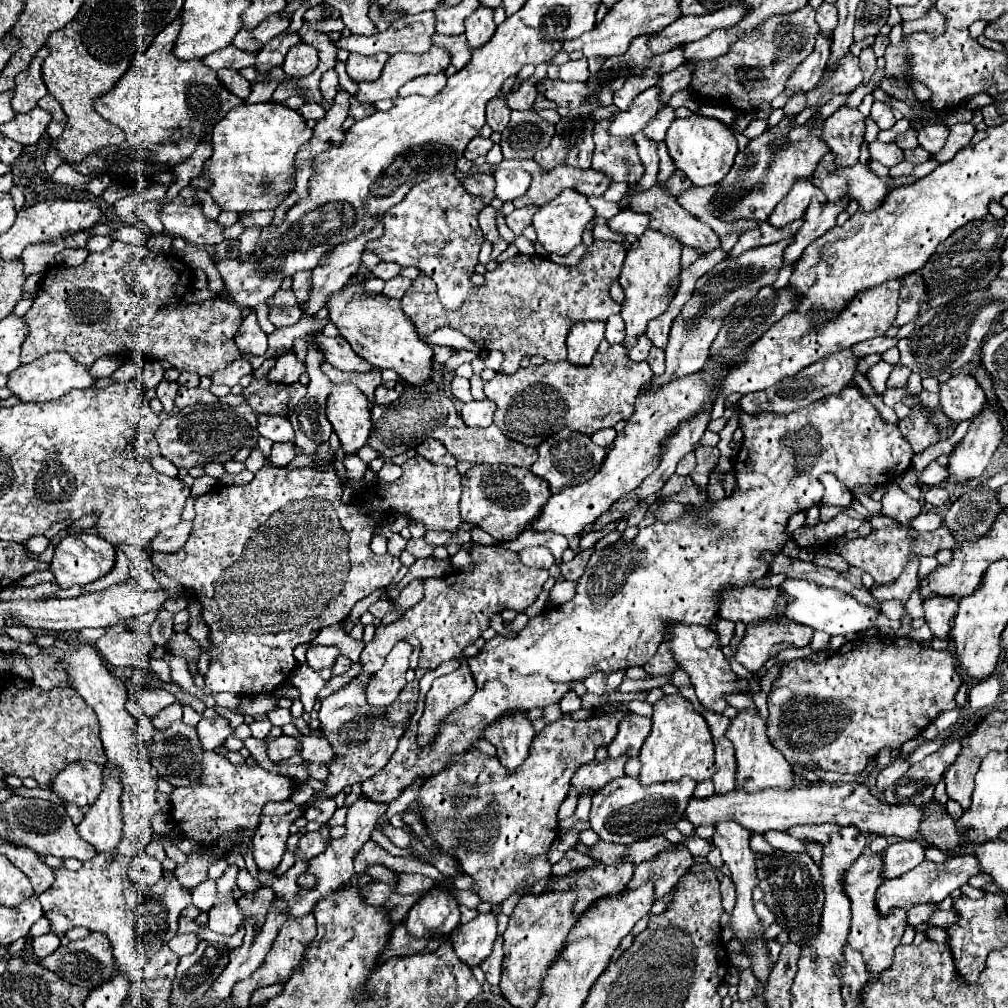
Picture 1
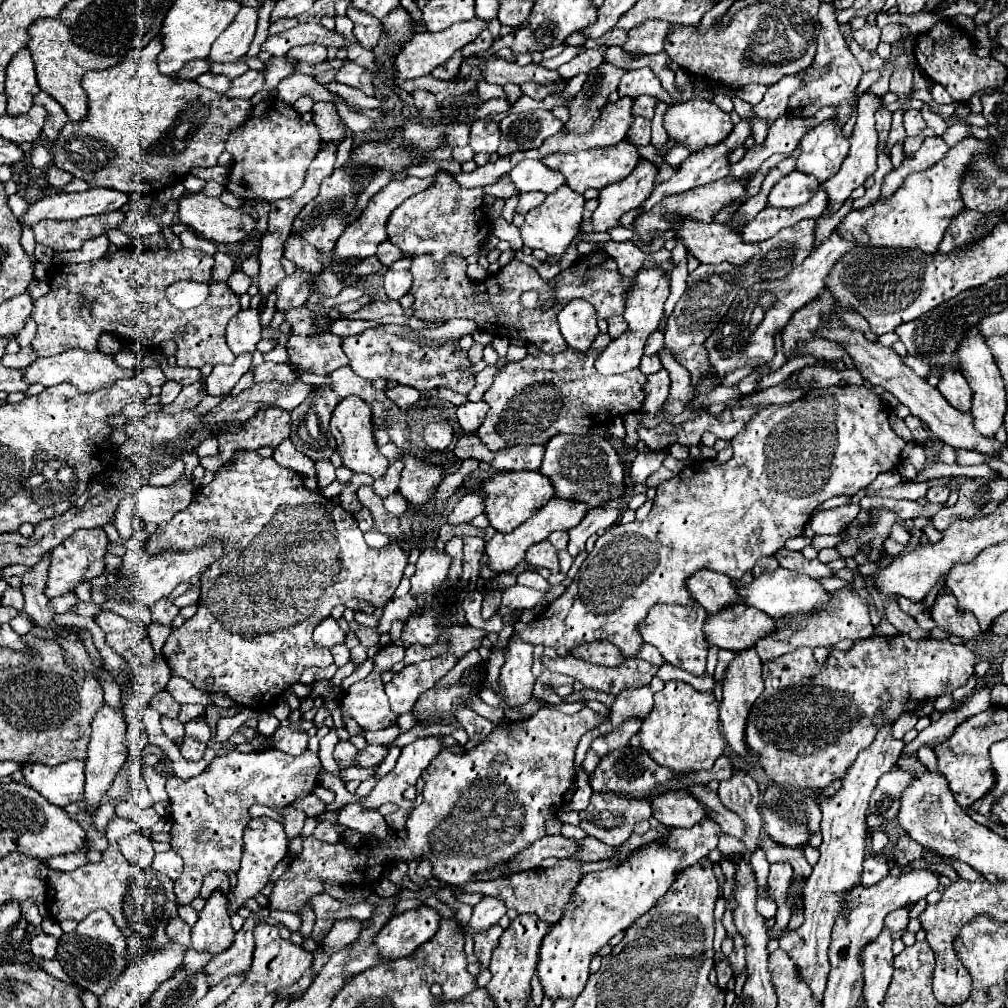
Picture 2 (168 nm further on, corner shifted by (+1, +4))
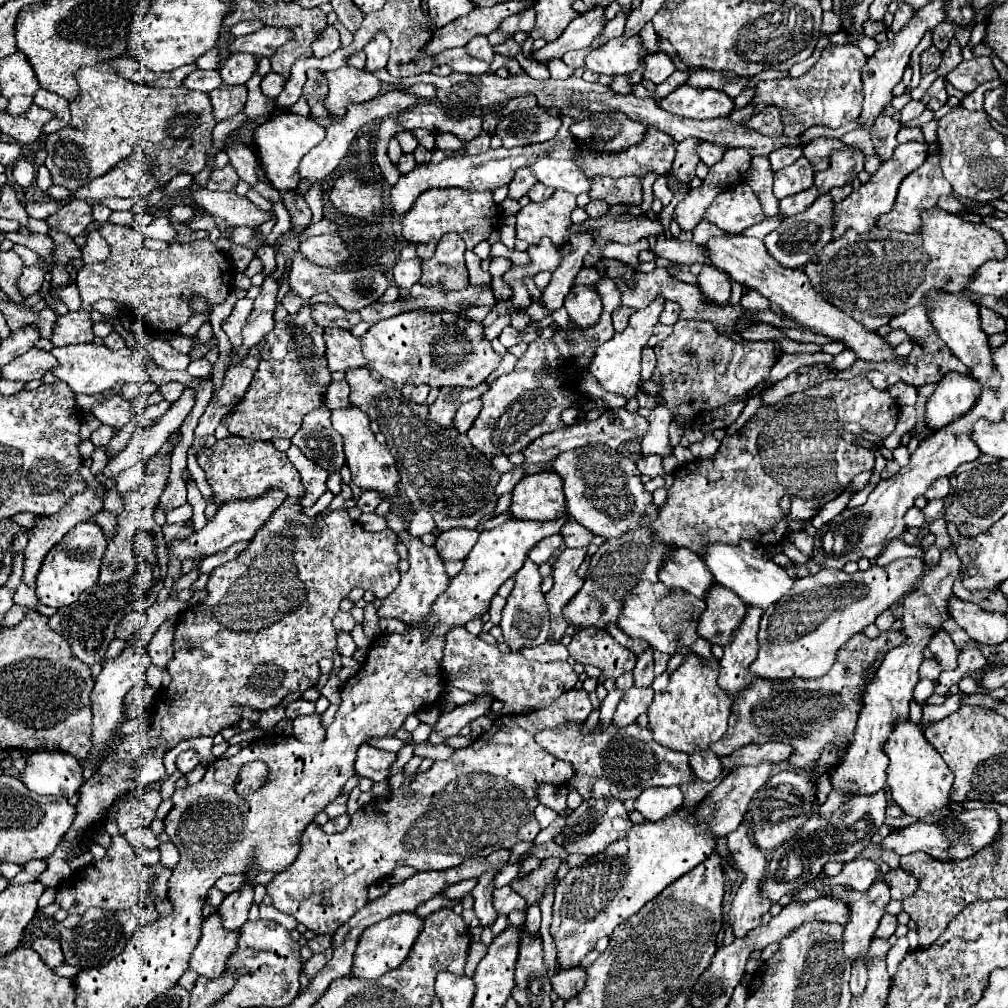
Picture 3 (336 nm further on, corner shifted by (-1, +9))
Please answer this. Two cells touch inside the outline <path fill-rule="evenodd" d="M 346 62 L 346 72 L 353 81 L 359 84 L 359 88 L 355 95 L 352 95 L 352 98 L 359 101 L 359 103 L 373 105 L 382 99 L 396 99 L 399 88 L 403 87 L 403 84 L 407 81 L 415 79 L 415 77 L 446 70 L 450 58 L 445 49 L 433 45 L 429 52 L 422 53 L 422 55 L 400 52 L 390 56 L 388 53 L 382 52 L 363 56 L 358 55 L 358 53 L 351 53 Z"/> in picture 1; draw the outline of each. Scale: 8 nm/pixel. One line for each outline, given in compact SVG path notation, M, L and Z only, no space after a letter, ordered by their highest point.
M431 46L429 52L419 54L395 53L390 56L381 76L374 81L360 81L352 98L359 103L373 105L382 99L396 99L404 83L422 75L440 73L449 66L450 58L438 46Z
M351 53L348 56L346 69L349 77L356 81L374 81L381 76L390 55L388 53L376 53L375 55L363 56L358 53Z

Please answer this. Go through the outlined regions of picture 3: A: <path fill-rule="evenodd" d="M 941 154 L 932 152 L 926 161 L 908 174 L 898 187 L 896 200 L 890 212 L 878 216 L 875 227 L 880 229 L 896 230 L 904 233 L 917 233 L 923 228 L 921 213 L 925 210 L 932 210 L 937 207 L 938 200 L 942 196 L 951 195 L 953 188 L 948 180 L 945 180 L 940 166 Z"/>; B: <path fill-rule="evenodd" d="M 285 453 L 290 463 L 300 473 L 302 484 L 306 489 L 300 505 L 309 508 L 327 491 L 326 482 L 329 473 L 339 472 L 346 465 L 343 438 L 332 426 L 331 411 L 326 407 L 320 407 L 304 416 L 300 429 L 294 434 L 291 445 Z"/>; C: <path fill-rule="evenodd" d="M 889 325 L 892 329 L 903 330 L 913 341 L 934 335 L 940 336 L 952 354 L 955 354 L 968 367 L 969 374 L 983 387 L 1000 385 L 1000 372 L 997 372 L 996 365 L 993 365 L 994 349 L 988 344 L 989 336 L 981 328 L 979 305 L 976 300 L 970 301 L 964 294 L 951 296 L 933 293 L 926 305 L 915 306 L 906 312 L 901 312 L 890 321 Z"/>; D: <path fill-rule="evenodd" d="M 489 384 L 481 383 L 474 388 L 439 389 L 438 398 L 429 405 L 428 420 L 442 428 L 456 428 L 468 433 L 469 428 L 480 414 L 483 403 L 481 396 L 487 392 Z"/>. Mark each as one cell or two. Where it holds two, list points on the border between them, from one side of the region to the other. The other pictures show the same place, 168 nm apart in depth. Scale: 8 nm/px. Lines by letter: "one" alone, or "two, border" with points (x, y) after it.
A: one
B: two, border (291, 444), (293, 443), (308, 458), (329, 472)
C: two, border (925, 305), (931, 324), (937, 334)
D: two, border (480, 398), (477, 397), (465, 401), (458, 408), (452, 417), (453, 426)

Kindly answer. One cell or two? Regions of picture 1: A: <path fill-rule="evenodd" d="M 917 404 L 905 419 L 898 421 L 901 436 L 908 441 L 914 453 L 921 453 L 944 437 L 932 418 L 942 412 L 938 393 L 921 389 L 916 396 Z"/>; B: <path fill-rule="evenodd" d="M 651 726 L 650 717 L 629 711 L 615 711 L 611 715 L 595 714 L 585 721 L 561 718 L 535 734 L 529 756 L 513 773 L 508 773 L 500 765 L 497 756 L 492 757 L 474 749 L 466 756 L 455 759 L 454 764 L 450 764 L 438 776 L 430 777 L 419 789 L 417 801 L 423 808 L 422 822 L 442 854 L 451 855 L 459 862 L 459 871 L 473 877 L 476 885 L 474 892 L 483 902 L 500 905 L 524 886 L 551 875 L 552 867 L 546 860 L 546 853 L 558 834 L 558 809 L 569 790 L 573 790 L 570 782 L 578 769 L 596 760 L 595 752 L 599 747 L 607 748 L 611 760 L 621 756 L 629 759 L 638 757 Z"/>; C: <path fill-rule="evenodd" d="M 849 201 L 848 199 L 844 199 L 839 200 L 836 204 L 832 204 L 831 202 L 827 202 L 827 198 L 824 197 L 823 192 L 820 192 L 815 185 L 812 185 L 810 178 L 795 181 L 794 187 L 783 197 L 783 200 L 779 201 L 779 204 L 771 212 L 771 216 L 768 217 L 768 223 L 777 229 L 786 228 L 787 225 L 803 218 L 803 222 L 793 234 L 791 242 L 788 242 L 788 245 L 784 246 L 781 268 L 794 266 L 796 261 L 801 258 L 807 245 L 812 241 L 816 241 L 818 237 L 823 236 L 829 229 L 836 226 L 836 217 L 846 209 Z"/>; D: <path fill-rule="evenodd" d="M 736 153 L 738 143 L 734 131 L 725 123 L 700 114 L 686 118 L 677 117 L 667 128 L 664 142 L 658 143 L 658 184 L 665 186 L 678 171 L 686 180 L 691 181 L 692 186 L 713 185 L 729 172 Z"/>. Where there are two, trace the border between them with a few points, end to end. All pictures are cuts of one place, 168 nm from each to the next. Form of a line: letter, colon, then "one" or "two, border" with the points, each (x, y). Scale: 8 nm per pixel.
A: one
B: two, border (631, 714), (618, 725), (614, 738), (606, 747)
C: two, border (826, 203), (821, 203), (814, 198), (807, 205), (803, 217)
D: two, border (664, 142), (668, 155), (677, 170)

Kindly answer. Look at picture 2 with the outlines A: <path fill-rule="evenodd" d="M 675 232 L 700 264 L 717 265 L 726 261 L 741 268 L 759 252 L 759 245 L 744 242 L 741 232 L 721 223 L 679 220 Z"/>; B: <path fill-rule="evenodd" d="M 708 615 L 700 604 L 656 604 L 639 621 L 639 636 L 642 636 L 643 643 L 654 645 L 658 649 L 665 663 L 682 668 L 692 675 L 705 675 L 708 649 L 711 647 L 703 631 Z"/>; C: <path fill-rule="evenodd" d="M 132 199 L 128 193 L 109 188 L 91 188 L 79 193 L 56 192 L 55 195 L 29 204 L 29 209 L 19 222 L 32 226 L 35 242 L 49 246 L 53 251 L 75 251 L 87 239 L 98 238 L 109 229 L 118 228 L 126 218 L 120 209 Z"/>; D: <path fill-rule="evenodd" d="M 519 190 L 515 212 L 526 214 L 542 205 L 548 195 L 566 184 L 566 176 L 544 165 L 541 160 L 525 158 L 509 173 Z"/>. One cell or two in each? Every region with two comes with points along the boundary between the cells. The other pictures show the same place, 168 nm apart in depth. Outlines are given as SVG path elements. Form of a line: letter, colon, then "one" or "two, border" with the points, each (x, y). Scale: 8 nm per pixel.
A: one
B: one
C: two, border (119, 210), (90, 214), (79, 218), (46, 218), (38, 220), (32, 226)
D: two, border (519, 192), (538, 190), (546, 196)

